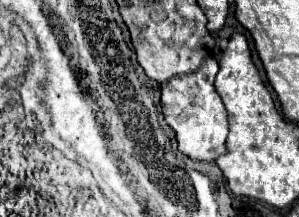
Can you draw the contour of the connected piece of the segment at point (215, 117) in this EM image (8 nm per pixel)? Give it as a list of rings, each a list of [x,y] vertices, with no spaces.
[[[206,58],[204,66],[188,76],[176,76],[162,84],[162,114],[166,124],[176,132],[178,150],[192,160],[214,162],[226,152],[228,116],[220,96],[214,90],[214,78],[218,74],[218,62]]]

